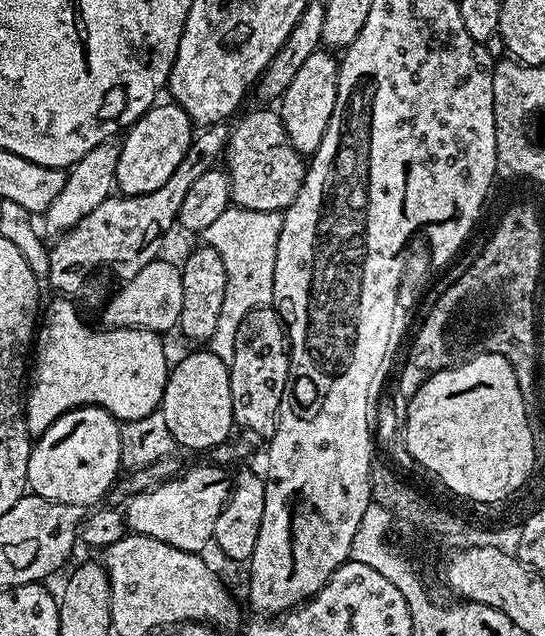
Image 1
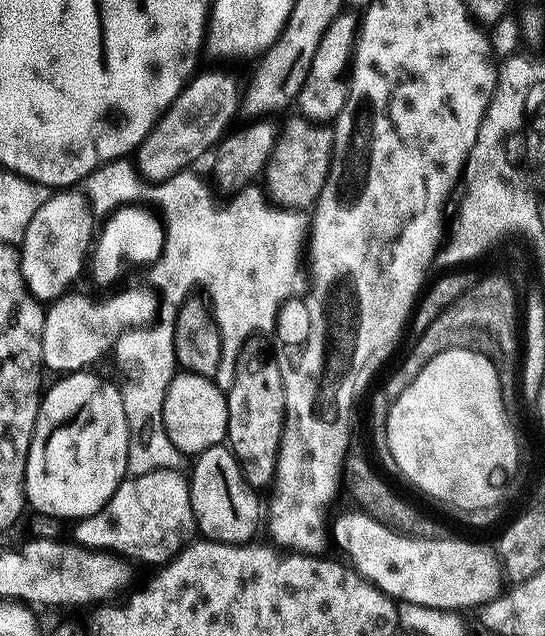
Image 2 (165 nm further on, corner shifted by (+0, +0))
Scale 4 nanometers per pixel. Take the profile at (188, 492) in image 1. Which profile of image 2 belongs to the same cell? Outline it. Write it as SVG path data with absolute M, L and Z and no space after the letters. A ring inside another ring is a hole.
M154 470L141 476L129 475L121 480L104 508L92 516L77 519L74 526L76 529L71 539L82 548L115 554L129 561L163 565L189 543L191 536L188 535L194 532L185 473L180 470Z

